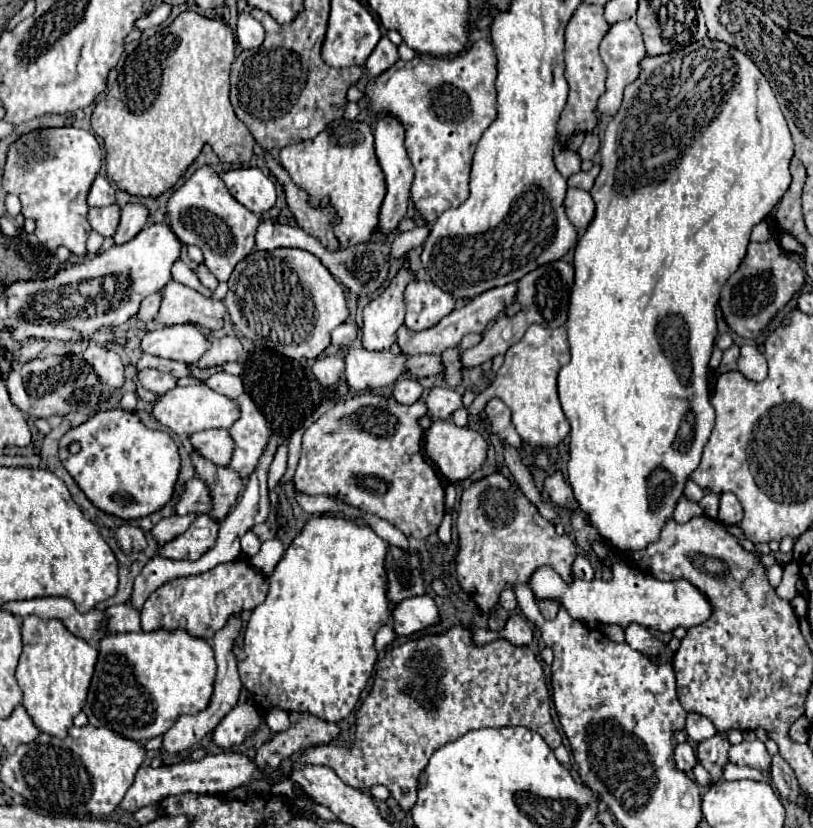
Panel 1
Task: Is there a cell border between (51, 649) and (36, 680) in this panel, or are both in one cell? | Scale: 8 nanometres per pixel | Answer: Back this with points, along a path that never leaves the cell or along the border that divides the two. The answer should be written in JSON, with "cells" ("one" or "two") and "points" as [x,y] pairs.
{"cells":"one","points":[[52,676]]}

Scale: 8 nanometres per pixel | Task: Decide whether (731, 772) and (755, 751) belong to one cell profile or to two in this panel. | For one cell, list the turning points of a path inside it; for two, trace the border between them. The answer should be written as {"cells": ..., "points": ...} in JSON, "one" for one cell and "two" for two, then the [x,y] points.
{"cells":"two","points":[[728,763],[736,764],[737,766],[750,766],[751,768],[756,768],[757,770],[765,772]]}

